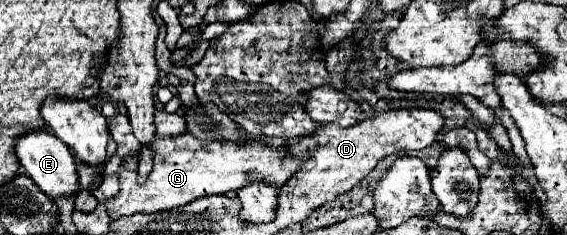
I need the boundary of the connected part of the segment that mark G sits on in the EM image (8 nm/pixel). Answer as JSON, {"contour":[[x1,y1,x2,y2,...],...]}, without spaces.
{"contour":[[121,113,111,117,109,131,113,131,117,155,121,157,121,167,117,173,119,191,115,197,105,201,107,215,111,219,181,207,203,195,223,195,229,189,235,191,247,181,267,181,273,185,283,185,295,173,295,169,299,169,299,159,285,159,283,147,269,147,263,141,243,145,229,141,201,141,197,137,191,137,191,133,181,133,177,137,155,137,151,141,153,171,149,173,147,181,139,185,137,171,125,169,127,157,141,155,141,143,137,143,131,131,129,117]]}

